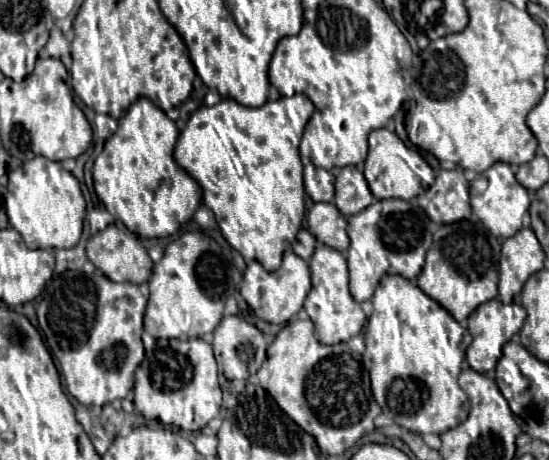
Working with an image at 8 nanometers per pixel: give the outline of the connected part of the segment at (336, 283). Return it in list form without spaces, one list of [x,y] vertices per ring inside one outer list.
[[[319,243],[313,257],[311,257],[309,267],[311,267],[311,283],[313,283],[313,287],[307,293],[305,311],[309,313],[311,321],[315,323],[319,343],[335,345],[335,343],[349,341],[351,337],[359,335],[367,317],[361,311],[361,303],[357,303],[349,293],[349,285],[347,285],[349,283],[349,273],[347,273],[345,257],[337,249]]]

